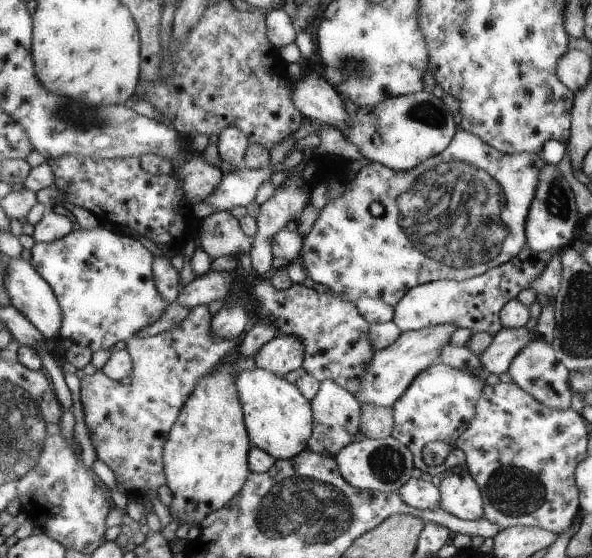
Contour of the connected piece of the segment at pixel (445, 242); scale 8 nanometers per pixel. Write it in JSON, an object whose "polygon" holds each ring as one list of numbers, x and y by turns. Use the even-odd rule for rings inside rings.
{"polygon":[[462,130,456,134,454,140,443,153,428,158,427,161,423,161,414,169,396,171,376,162,364,165,347,185,347,188,337,198,328,201,322,208,313,228,310,228,310,231,302,238,299,260,307,269,307,274,311,276,313,282,327,286,333,294,349,294,352,302,356,302,361,297,379,299,392,307,399,304,407,296,408,290,417,285,443,279,463,281,476,277,494,266,511,261,527,244,525,225,527,224,528,212,532,206,533,197,536,196,538,174,545,163,539,153,502,153,483,142,478,136]]}

